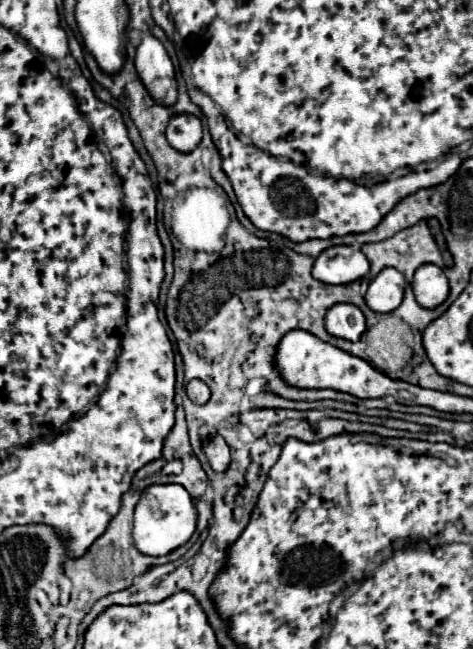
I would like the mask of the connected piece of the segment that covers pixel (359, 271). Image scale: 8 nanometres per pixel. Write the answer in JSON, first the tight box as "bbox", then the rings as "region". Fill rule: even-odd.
{"bbox":[312,245,370,285],"region":[[[334,245],[318,255],[314,261],[312,277],[322,283],[344,285],[362,279],[368,269],[370,263],[360,249],[352,245]]]}

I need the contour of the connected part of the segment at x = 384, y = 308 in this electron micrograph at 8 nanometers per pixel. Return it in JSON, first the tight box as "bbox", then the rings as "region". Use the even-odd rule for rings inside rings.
{"bbox":[366,269,406,313],"region":[[[382,269],[366,291],[366,305],[376,313],[392,313],[404,297],[406,279],[396,269]]]}

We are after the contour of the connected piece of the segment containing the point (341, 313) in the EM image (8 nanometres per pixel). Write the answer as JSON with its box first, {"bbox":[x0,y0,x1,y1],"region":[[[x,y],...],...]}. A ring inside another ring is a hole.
{"bbox":[326,303,366,341],"region":[[[338,303],[326,313],[326,331],[340,339],[358,341],[366,331],[366,317],[356,305]]]}

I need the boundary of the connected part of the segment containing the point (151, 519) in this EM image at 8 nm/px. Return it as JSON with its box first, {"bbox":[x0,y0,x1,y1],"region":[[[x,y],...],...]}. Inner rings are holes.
{"bbox":[132,485,198,555],"region":[[[150,485],[148,489],[144,489],[136,505],[132,529],[134,543],[138,551],[144,555],[168,555],[192,537],[192,533],[196,531],[196,517],[198,513],[194,499],[182,485]]]}

